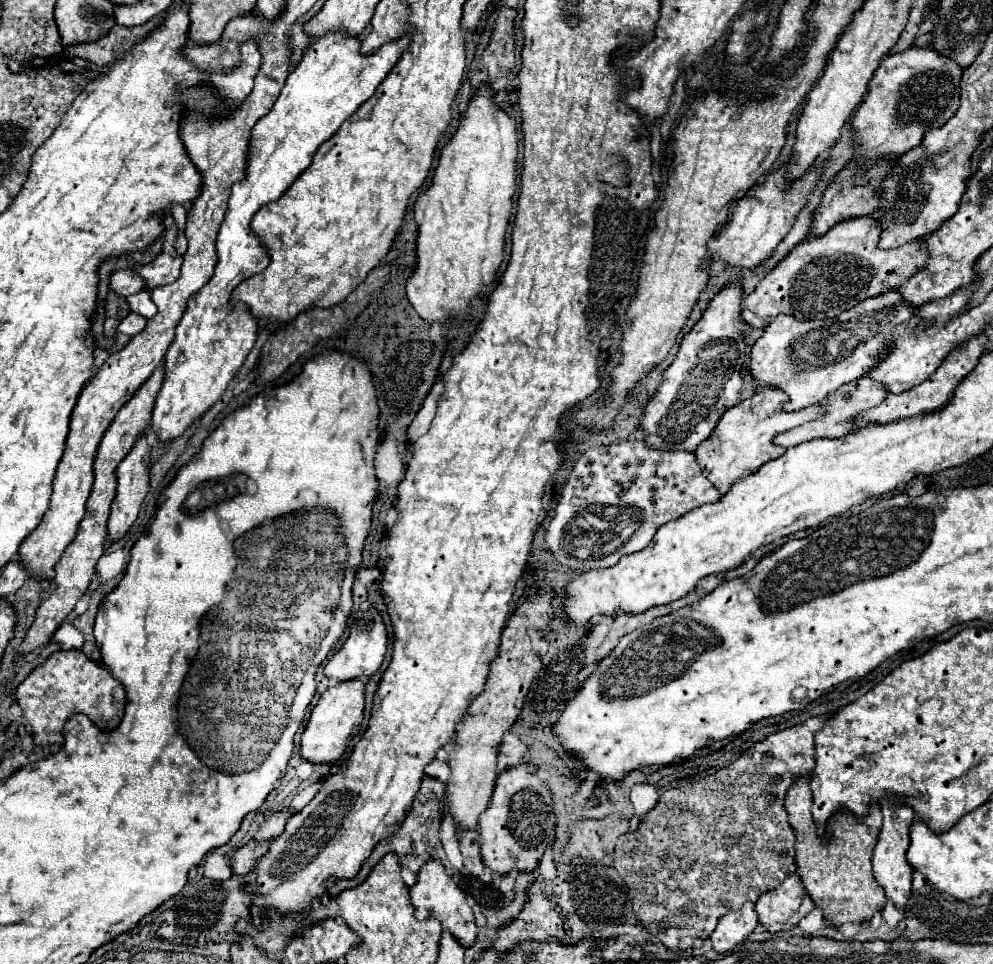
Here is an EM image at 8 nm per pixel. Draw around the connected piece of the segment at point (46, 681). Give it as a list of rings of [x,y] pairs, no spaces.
[[[71,649],[71,651],[57,651],[43,665],[39,665],[19,685],[19,689],[17,689],[17,703],[23,709],[23,717],[27,719],[27,723],[33,729],[35,745],[61,745],[63,743],[63,727],[75,713],[87,715],[101,731],[113,731],[121,723],[121,719],[123,719],[125,689],[123,689],[123,685],[117,679],[111,677],[111,673],[105,667],[93,663],[83,651]]]

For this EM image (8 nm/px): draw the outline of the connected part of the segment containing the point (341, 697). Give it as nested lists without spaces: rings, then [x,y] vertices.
[[[345,681],[331,685],[313,707],[307,727],[301,735],[301,757],[311,763],[335,763],[343,757],[347,749],[347,739],[353,735],[353,729],[363,723],[363,681]]]

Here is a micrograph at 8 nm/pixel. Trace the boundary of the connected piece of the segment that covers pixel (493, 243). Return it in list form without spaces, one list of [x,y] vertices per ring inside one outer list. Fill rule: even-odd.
[[[481,85],[471,97],[467,111],[459,117],[459,127],[451,141],[443,145],[439,165],[431,185],[415,201],[415,221],[419,225],[417,261],[419,267],[407,281],[407,299],[421,319],[443,323],[451,315],[445,311],[465,311],[479,305],[479,293],[493,283],[503,261],[505,229],[511,215],[511,199],[515,195],[515,159],[517,159],[517,123],[495,101],[495,91]]]

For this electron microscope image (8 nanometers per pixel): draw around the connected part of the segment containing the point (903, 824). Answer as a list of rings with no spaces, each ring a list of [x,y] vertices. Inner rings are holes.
[[[883,803],[883,827],[879,833],[877,847],[873,851],[873,875],[879,887],[885,889],[885,895],[889,901],[895,903],[895,907],[905,913],[905,905],[911,893],[911,879],[913,879],[913,867],[905,861],[905,851],[909,847],[909,827],[915,819],[911,807],[905,805],[893,805],[893,803]]]

